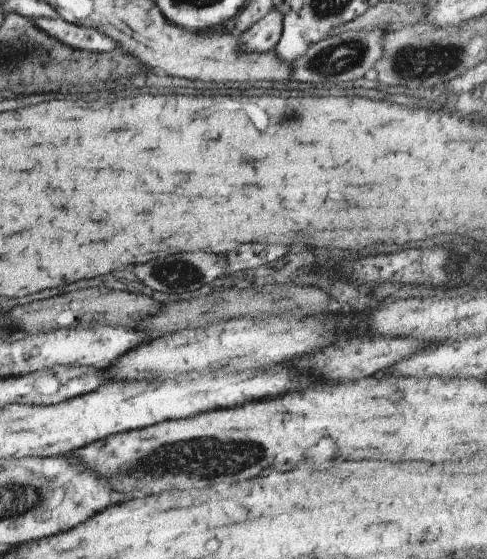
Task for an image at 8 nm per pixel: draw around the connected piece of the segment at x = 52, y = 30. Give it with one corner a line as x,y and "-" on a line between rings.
41,17
33,19
31,22
35,27
67,46
72,54
83,49
102,53
116,47
115,41
103,33
82,25
68,23
60,17

